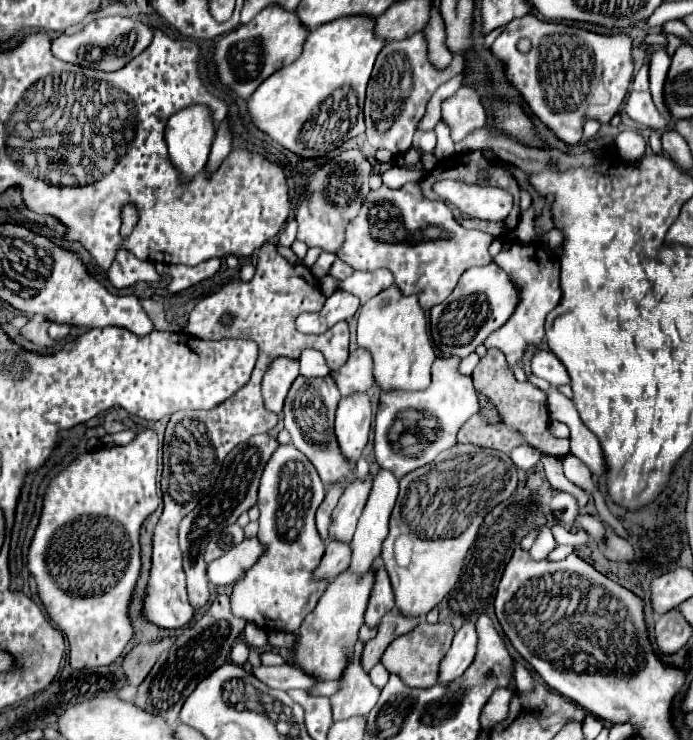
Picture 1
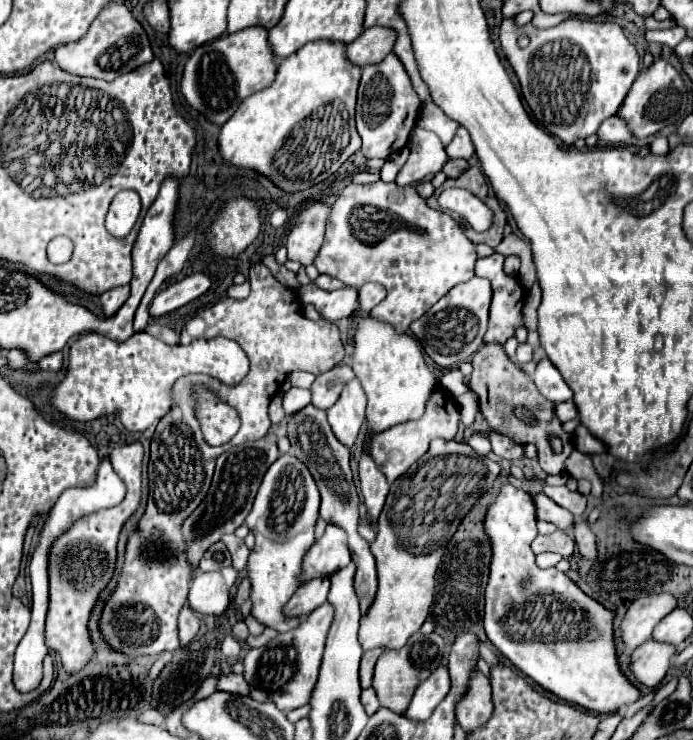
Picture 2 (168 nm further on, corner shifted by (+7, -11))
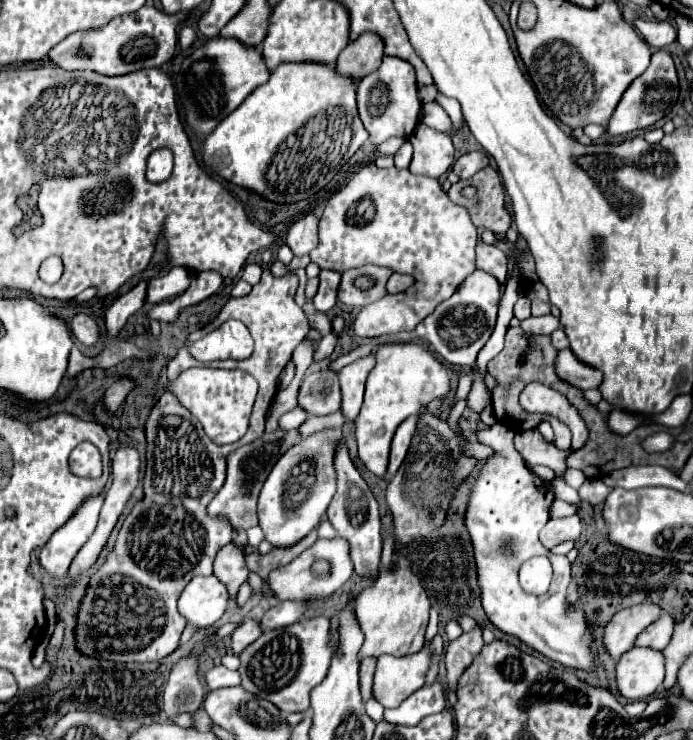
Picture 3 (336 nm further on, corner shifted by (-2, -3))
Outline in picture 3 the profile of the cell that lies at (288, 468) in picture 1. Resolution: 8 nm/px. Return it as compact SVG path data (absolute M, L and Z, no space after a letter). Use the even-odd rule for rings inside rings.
M324 429L302 439L284 453L270 471L258 497L258 519L264 537L274 547L292 547L320 525L320 519L336 493L332 447L336 447L336 439L340 439L340 435L340 429Z

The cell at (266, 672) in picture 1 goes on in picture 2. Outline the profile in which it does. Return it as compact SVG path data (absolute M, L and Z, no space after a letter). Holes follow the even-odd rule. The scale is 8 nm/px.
M221 675L217 679L217 685L215 685L219 691L227 691L227 693L237 693L237 695L247 695L247 683L243 679L243 675Z

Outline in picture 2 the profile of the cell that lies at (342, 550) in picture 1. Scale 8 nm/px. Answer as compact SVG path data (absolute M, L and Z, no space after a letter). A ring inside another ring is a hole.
M313 579L307 585L301 585L295 591L295 595L291 595L291 599L283 607L283 613L287 617L309 615L315 607L327 601L327 593L329 593L329 579Z

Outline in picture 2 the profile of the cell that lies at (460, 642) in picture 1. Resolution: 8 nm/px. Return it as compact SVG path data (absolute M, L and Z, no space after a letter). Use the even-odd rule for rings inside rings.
M445 665L437 667L425 681L419 683L417 693L413 693L413 699L403 715L411 721L425 721L433 713L439 701L445 699L449 693L449 671Z

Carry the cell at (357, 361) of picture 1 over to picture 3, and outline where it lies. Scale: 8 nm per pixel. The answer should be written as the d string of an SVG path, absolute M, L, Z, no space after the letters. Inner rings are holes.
M316 371L304 377L298 405L302 405L310 415L330 415L340 409L340 379L338 371Z

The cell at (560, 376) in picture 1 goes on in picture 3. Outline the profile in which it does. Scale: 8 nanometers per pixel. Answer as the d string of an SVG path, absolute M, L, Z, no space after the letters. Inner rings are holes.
M562 349L558 351L558 357L556 357L556 375L570 383L572 387L580 389L580 391L586 391L586 389L596 389L600 385L600 371L592 369L592 367L584 367L584 363L580 363L570 349Z

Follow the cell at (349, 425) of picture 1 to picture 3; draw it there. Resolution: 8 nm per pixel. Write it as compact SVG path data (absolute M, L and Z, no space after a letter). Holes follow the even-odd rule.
M374 357L358 359L344 369L340 369L340 387L342 387L342 413L346 421L356 421L362 403L364 403L364 383L368 373L374 367Z

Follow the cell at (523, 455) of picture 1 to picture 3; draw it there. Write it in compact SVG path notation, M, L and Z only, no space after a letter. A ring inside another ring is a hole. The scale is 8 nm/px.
M566 469L562 475L554 475L552 479L550 479L550 483L554 483L556 479L562 479L566 485L570 485L570 487L574 487L574 489L578 489L582 483L584 483L584 473L582 471L576 471L576 469Z

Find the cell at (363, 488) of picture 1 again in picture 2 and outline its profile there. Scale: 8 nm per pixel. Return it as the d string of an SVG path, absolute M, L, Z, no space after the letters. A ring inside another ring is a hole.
M329 525L325 535L317 539L303 559L303 571L299 575L301 585L311 579L331 577L335 571L347 567L351 553L347 547L347 535L335 525Z

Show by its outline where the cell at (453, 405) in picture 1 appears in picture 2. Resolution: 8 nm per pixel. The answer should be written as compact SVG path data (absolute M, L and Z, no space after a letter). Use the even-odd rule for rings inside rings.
M437 389L435 395L431 397L423 417L419 417L417 421L409 421L409 423L403 423L403 425L397 425L397 427L391 427L383 433L377 433L369 447L371 447L371 457L375 459L377 467L385 473L387 481L393 483L399 475L403 475L413 463L417 463L417 459L421 455L427 453L427 447L431 443L431 439L435 437L441 437L441 439L453 439L457 429L459 429L459 411L457 411L457 405L455 405L455 399L445 393L443 389Z

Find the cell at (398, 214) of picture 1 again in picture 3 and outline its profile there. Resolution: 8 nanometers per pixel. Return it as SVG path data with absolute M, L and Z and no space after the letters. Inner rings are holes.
M374 163L364 165L344 189L332 195L326 203L326 209L320 217L320 245L310 253L310 259L320 269L348 271L362 265L380 265L396 273L414 277L414 283L398 293L386 295L372 305L366 305L354 319L354 333L358 337L378 337L394 335L400 331L414 331L414 327L430 315L438 303L446 301L456 287L476 271L474 265L474 247L478 233L470 221L468 209L456 205L442 191L438 179L412 175L408 169L378 169Z

